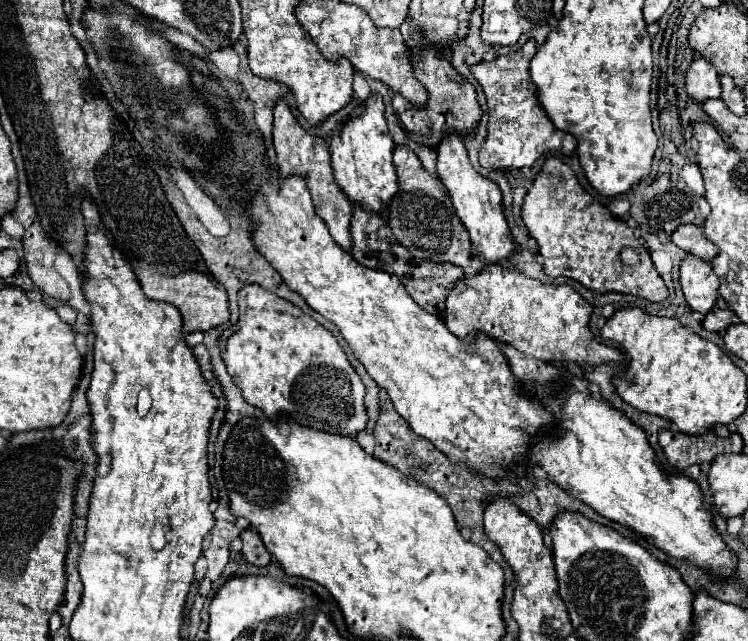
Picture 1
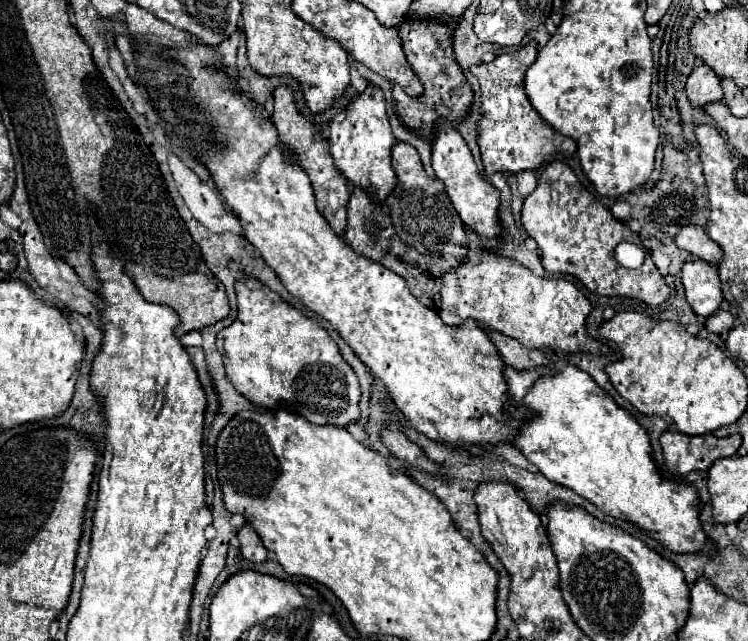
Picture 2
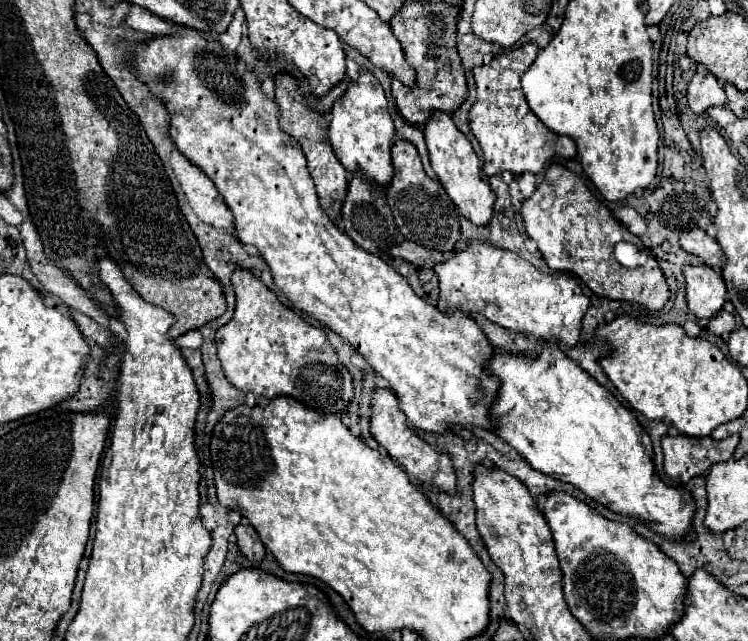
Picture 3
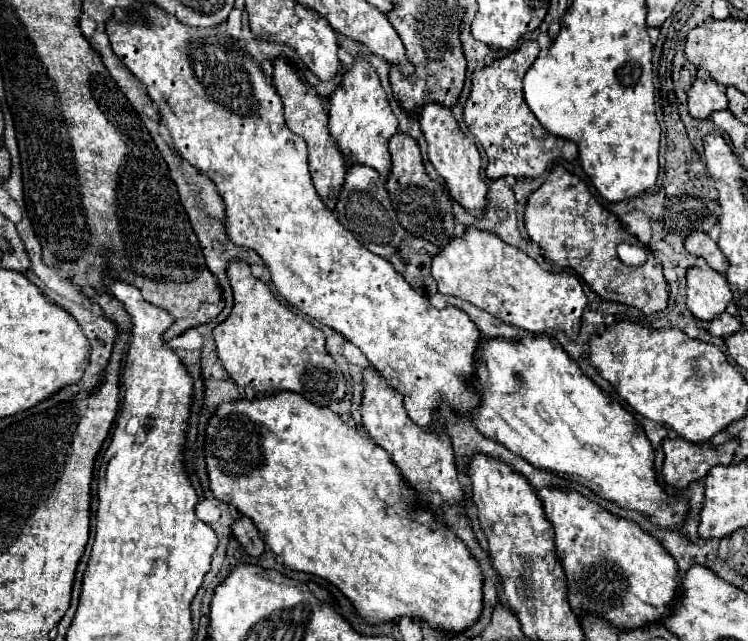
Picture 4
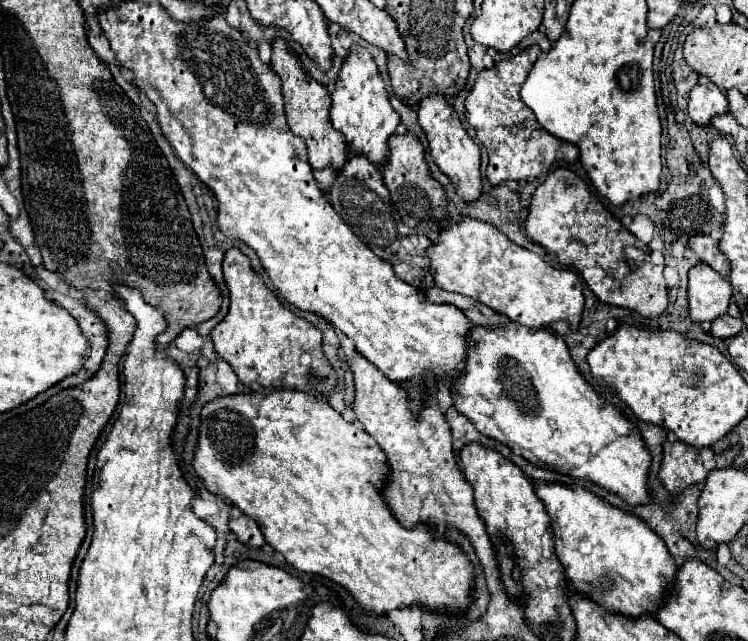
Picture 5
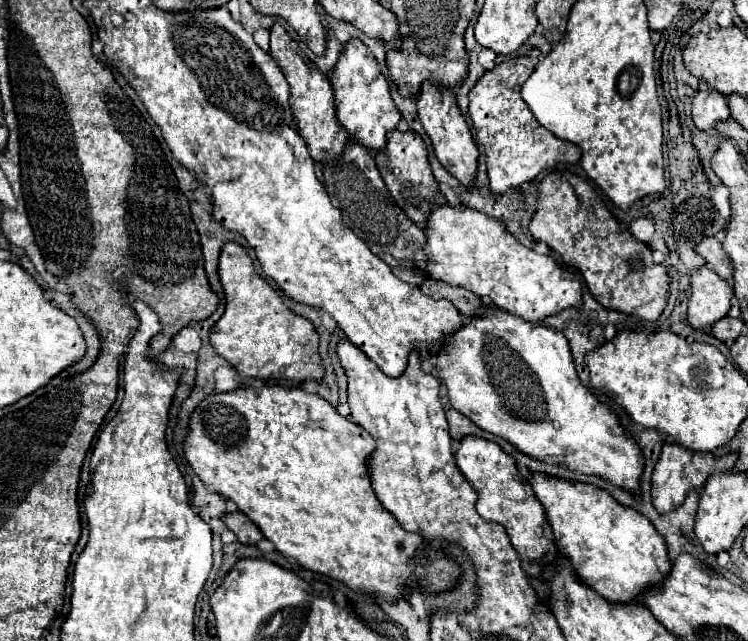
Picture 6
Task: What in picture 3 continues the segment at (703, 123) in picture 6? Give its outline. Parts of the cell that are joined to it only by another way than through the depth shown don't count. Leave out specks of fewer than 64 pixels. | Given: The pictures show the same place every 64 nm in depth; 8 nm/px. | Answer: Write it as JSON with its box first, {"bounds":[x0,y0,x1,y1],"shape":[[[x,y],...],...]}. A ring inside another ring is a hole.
{"bounds":[688,70,726,114],"shape":[[[698,70],[688,82],[688,106],[692,112],[702,114],[710,106],[726,104],[726,94],[722,90],[722,82],[708,70]]]}

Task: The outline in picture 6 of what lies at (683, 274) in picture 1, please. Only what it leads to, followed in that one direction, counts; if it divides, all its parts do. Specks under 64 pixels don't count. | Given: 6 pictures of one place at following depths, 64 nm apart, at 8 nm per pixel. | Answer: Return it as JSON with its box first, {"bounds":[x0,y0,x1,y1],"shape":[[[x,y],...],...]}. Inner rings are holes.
{"bounds":[688,266,732,330],"shape":[[[700,266],[690,276],[692,294],[688,298],[688,322],[692,328],[702,330],[706,324],[718,322],[730,310],[732,286],[722,280],[712,268]]]}

